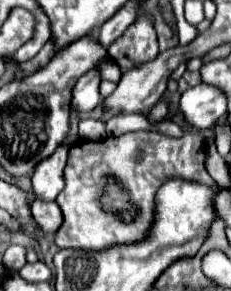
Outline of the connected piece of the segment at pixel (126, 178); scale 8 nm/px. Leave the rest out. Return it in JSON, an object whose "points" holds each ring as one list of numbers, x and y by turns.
{"points":[[181,122,181,128,187,132,185,138,165,138,161,136,159,132,127,132,119,138,105,138,105,140,95,140,95,142,89,142,89,140,79,140,75,146,69,148,69,158,67,158,67,166,65,166,65,188,63,192,59,194,59,198,55,200,63,212,63,226,57,230,55,234,55,244,59,248,81,248,81,250,105,250,105,248,111,248,111,246,121,246,121,244,133,244,133,242,141,242,147,238,147,232,151,230,151,224,155,220,155,194,159,190,159,186,171,178,183,178,183,180,193,180,193,182,201,182,201,184,207,184,211,188,215,188,215,180,207,174,205,170,205,144,203,140,195,134,195,130,191,130,191,126,183,126]]}

